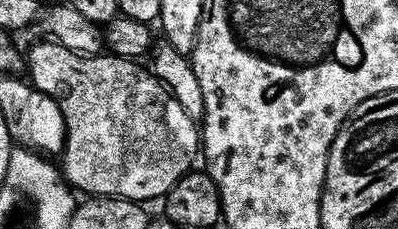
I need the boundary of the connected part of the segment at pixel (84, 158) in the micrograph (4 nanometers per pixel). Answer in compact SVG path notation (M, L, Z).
M43 42L47 44L35 44L25 56L25 64L29 69L31 67L30 83L34 84L37 90L41 90L45 94L49 94L57 102L57 106L63 115L63 126L65 129L65 141L67 145L63 148L63 164L61 163L61 176L64 181L72 189L78 190L91 198L101 196L117 196L124 200L133 200L136 202L148 202L147 200L155 200L166 197L167 192L179 181L186 172L189 171L187 159L191 155L198 153L201 148L201 132L197 127L196 121L183 109L174 97L171 96L163 84L152 75L146 67L142 68L142 63L126 60L123 56L112 56L110 54L84 55L66 49L65 46L56 42Z

